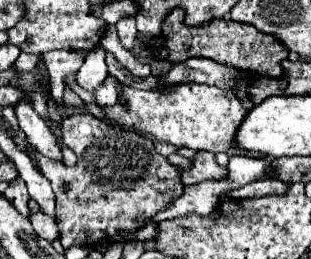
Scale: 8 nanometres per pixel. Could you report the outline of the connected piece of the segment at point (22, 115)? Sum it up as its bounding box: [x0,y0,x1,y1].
[16,100,62,162]

